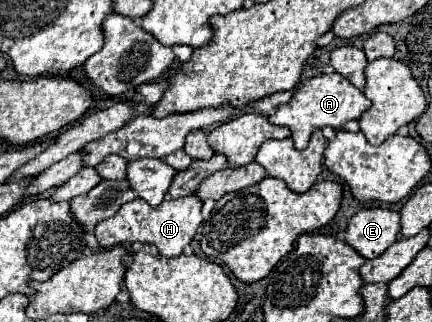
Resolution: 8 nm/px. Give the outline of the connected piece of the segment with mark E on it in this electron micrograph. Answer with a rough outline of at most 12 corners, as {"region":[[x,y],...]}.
{"region":[[366,208],[350,218],[346,244],[364,258],[398,240],[400,214]]}

